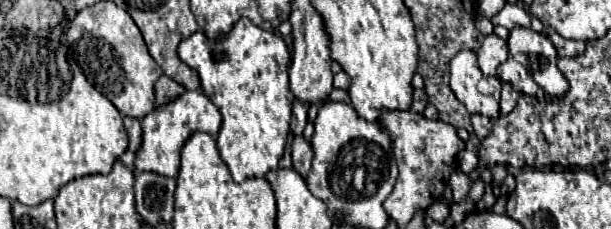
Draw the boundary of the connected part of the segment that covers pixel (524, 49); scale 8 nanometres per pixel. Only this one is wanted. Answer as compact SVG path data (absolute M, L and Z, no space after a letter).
M515 27L511 31L507 43L509 43L509 57L497 69L499 79L503 79L503 81L511 83L515 89L519 89L527 95L535 95L539 99L563 97L567 93L569 83L563 77L563 73L557 69L557 51L555 51L553 43L543 33L535 33L533 29Z

